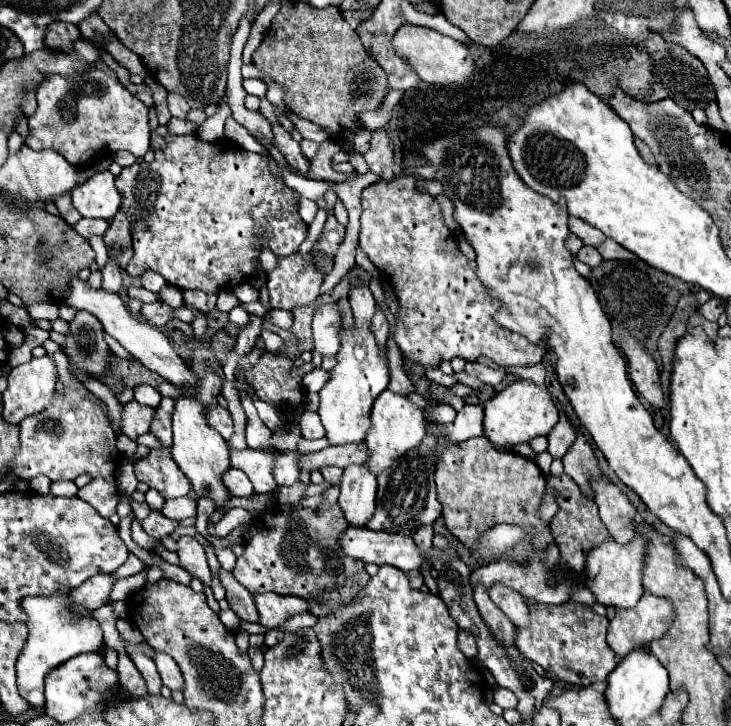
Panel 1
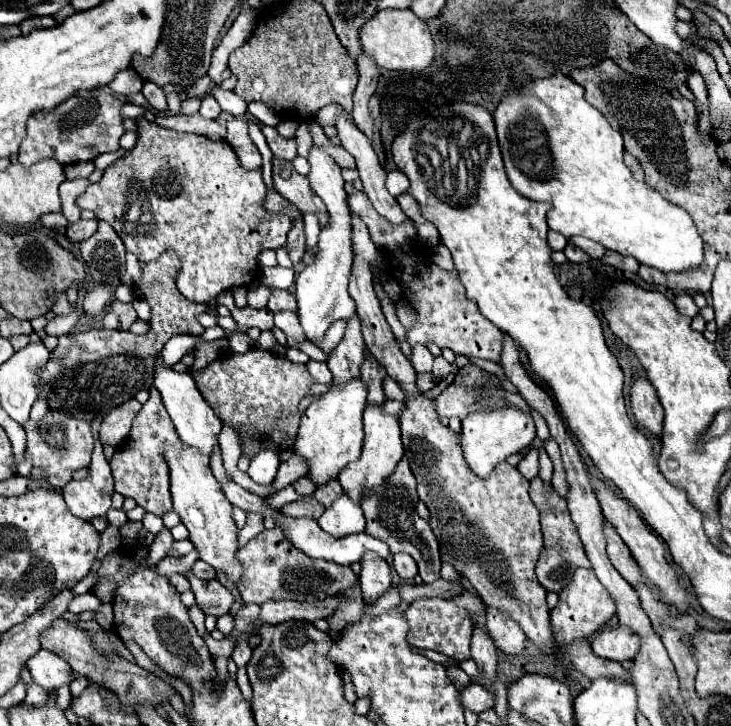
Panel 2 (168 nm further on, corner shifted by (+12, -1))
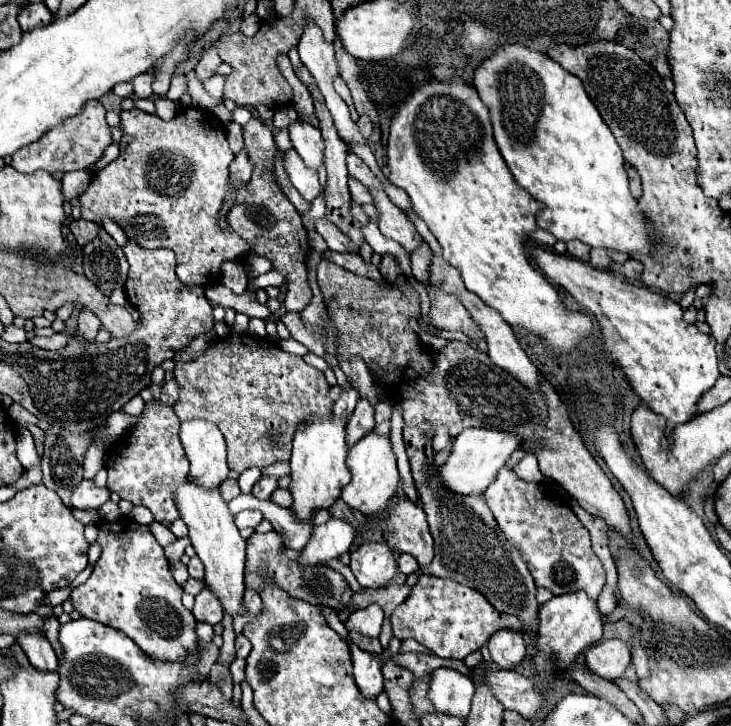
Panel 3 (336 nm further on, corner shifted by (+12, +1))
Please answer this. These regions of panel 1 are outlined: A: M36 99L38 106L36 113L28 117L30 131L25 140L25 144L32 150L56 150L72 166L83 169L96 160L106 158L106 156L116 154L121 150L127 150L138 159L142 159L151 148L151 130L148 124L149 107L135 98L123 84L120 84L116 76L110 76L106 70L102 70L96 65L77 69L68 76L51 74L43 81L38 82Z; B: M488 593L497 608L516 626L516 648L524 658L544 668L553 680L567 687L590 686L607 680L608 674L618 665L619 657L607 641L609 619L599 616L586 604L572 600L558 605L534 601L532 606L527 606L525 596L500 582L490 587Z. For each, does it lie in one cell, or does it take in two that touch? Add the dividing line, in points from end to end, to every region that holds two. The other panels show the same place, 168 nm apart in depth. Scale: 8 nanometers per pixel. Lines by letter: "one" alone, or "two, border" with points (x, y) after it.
A: one
B: two, border (528, 606), (527, 624), (516, 627)

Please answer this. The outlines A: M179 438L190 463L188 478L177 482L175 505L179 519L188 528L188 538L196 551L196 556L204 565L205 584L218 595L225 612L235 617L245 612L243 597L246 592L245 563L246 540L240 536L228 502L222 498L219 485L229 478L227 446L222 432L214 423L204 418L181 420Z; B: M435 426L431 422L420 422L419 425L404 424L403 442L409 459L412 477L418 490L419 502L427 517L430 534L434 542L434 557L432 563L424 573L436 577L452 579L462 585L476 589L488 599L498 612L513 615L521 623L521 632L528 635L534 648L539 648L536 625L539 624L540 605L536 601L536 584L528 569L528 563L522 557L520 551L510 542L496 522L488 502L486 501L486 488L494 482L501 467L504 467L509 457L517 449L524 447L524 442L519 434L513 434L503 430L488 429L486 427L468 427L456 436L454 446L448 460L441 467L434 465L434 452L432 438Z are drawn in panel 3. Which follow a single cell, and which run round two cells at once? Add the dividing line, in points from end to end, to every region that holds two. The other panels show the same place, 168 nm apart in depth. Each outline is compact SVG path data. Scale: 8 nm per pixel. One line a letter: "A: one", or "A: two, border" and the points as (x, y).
A: two, border (189, 476), (200, 485), (208, 488), (218, 487)
B: two, border (440, 467), (440, 478), (452, 491), (460, 492), (463, 495), (482, 494)

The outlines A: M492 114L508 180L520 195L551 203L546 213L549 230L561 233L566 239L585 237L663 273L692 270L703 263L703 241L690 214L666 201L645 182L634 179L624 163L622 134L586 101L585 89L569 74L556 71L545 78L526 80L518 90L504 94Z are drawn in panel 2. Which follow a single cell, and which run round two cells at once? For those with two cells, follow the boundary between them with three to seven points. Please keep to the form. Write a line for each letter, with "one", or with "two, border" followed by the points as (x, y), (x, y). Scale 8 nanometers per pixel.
A: one

